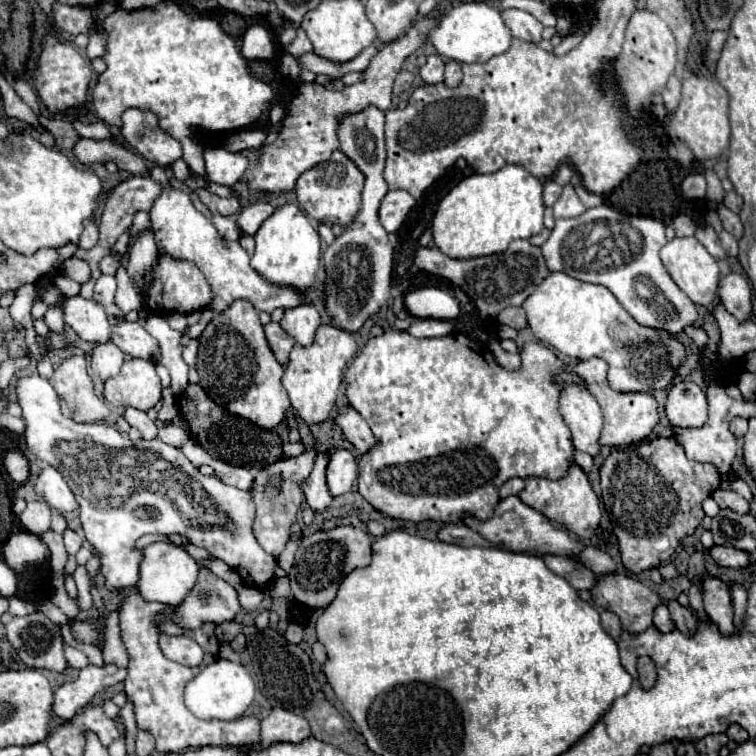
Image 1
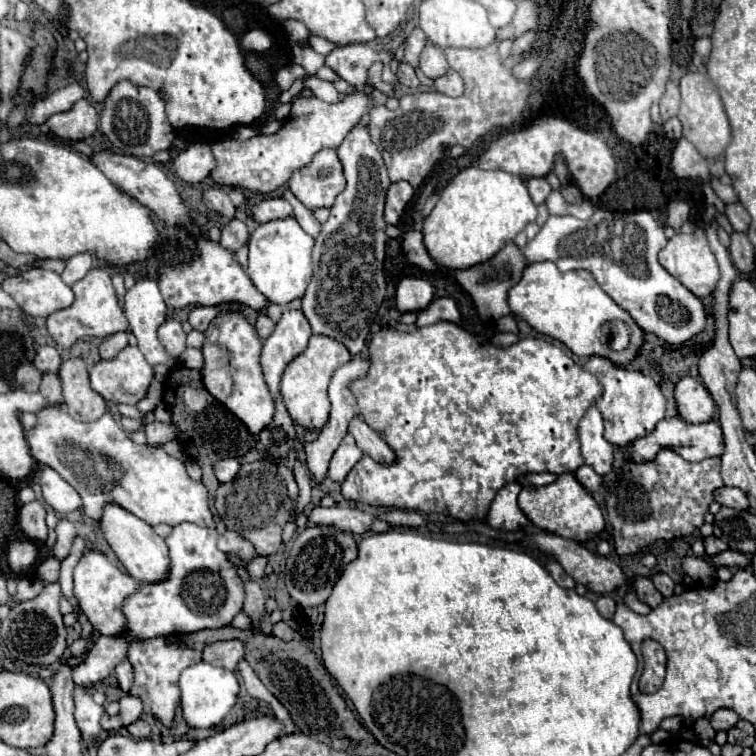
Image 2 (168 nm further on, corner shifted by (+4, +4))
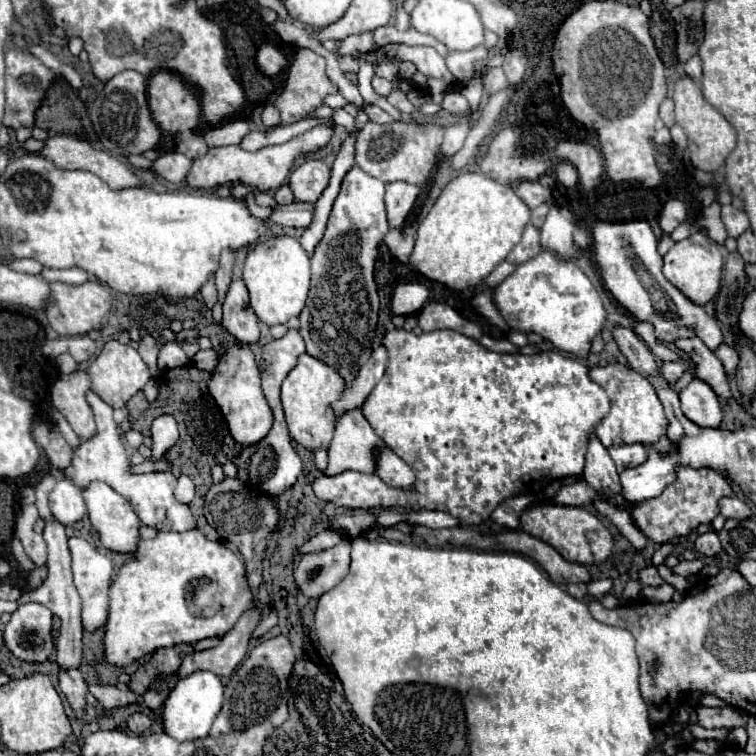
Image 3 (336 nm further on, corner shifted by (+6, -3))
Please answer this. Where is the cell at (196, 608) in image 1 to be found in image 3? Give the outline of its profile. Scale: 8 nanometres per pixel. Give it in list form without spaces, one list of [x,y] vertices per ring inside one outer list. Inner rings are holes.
[[[199,529],[183,533],[159,531],[155,539],[139,543],[137,555],[127,559],[111,585],[111,607],[103,637],[105,663],[121,669],[161,647],[197,643],[207,637],[223,637],[237,623],[239,615],[251,607],[251,601],[253,597],[245,579],[245,565],[231,549],[223,547],[219,541],[209,541],[199,533]]]

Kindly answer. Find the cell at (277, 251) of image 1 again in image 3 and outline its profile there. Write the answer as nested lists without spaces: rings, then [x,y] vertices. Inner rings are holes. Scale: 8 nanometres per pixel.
[[[277,235],[263,243],[255,243],[249,249],[243,265],[243,281],[249,289],[251,309],[267,325],[287,323],[287,319],[301,313],[309,293],[309,279],[311,279],[309,255],[301,247],[299,239],[289,235]]]

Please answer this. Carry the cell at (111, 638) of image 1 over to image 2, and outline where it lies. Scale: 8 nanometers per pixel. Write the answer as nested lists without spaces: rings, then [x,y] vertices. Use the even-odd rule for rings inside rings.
[[[121,662],[121,666],[115,668],[117,672],[117,680],[119,680],[119,686],[123,692],[129,692],[131,684],[133,684],[133,668],[129,662]]]

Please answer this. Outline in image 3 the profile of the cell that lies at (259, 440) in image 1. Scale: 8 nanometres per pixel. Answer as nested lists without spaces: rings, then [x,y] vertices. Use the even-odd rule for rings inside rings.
[[[177,367],[177,369],[171,369],[169,373],[165,373],[159,381],[159,397],[155,403],[147,403],[145,401],[145,407],[143,407],[143,399],[141,399],[141,393],[137,393],[129,403],[127,403],[127,411],[129,411],[129,419],[133,421],[133,429],[141,431],[141,425],[143,423],[149,423],[153,417],[157,415],[165,415],[165,413],[171,413],[175,417],[175,421],[179,423],[179,443],[173,445],[165,457],[171,461],[173,465],[173,473],[179,475],[179,473],[187,473],[193,481],[195,481],[195,487],[197,487],[197,495],[195,495],[195,501],[189,505],[195,519],[197,519],[197,529],[211,541],[219,541],[219,535],[213,527],[209,527],[209,523],[205,521],[203,517],[203,501],[205,501],[205,493],[209,491],[209,487],[213,485],[211,481],[211,467],[213,465],[223,465],[227,461],[233,461],[239,453],[241,453],[241,445],[231,437],[229,433],[229,427],[223,419],[223,413],[219,411],[217,403],[213,401],[213,397],[205,391],[207,389],[207,381],[209,381],[211,373],[207,371],[199,371],[197,367]]]

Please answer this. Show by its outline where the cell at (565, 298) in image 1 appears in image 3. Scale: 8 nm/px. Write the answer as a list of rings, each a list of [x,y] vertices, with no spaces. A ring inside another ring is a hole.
[[[547,251],[521,263],[501,285],[497,285],[493,289],[493,301],[509,327],[523,333],[537,333],[557,349],[579,359],[589,355],[593,339],[607,323],[607,309],[589,277],[575,263],[559,263]]]

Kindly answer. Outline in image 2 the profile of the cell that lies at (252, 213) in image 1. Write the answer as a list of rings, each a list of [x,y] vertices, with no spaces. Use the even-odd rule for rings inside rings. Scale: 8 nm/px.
[[[271,198],[271,200],[261,200],[253,206],[253,220],[263,224],[279,218],[289,218],[293,216],[293,208],[287,200],[283,198]]]

